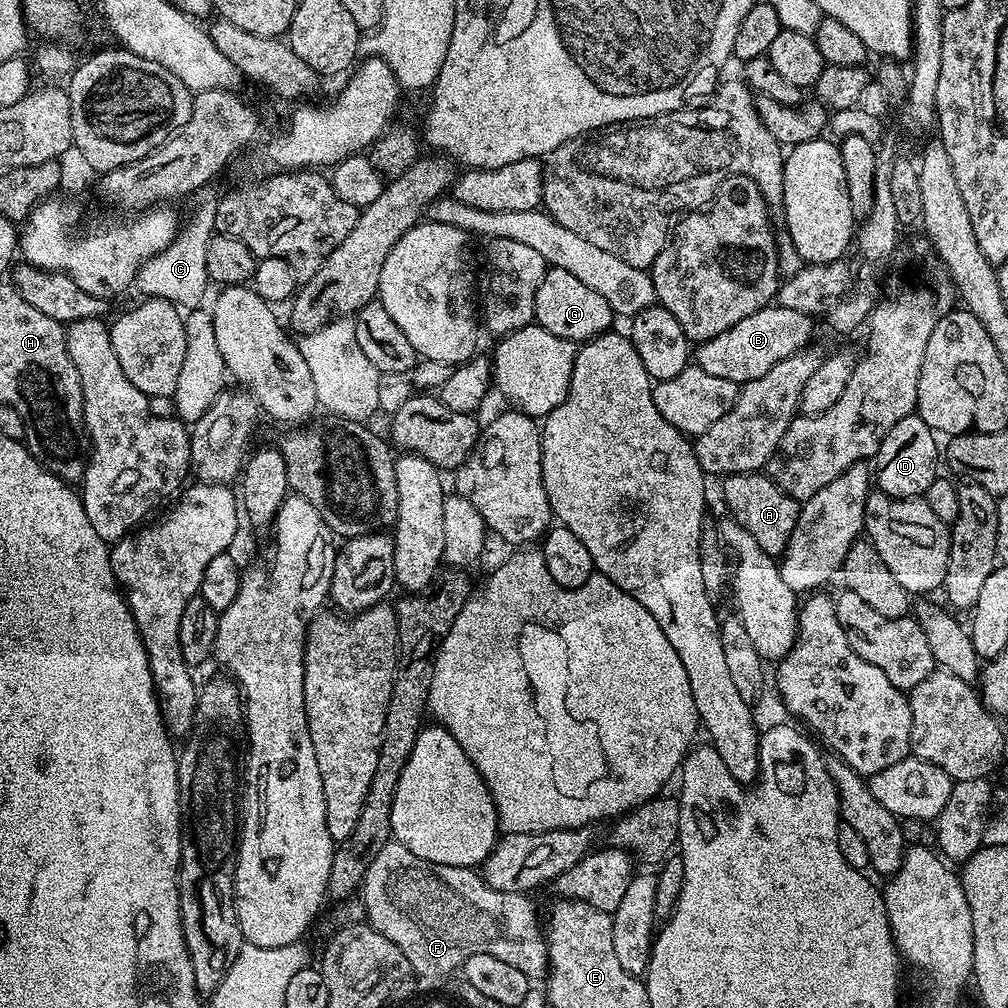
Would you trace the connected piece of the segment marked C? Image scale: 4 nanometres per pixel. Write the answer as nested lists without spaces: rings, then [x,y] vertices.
[[[215,201],[204,202],[179,227],[175,238],[166,250],[151,256],[138,270],[133,287],[146,298],[164,299],[184,310],[201,307],[205,301],[210,279],[207,274],[206,252],[215,233]]]

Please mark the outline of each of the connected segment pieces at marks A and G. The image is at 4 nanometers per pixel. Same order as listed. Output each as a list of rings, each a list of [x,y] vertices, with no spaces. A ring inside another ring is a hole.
[[[763,471],[734,472],[723,477],[724,480],[724,504],[733,508],[735,519],[743,523],[744,529],[770,554],[773,558],[784,555],[786,546],[792,537],[792,531],[796,526],[796,519],[800,513],[801,501],[793,496],[787,496],[779,484],[768,477]]]
[[[548,268],[538,286],[538,294],[534,294],[534,320],[550,330],[550,334],[558,334],[558,338],[587,342],[613,327],[614,313],[610,302],[606,302],[602,294],[590,290],[590,286],[586,286],[579,278],[574,278],[574,274]]]

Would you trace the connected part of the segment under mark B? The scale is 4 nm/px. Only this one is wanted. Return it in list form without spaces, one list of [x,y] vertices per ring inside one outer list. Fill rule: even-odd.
[[[769,306],[742,318],[738,326],[730,326],[726,334],[718,338],[699,341],[694,352],[695,367],[715,374],[717,378],[730,378],[730,382],[741,386],[751,385],[762,378],[780,360],[790,358],[795,352],[803,352],[812,340],[813,317],[798,310],[786,310],[779,306]]]

